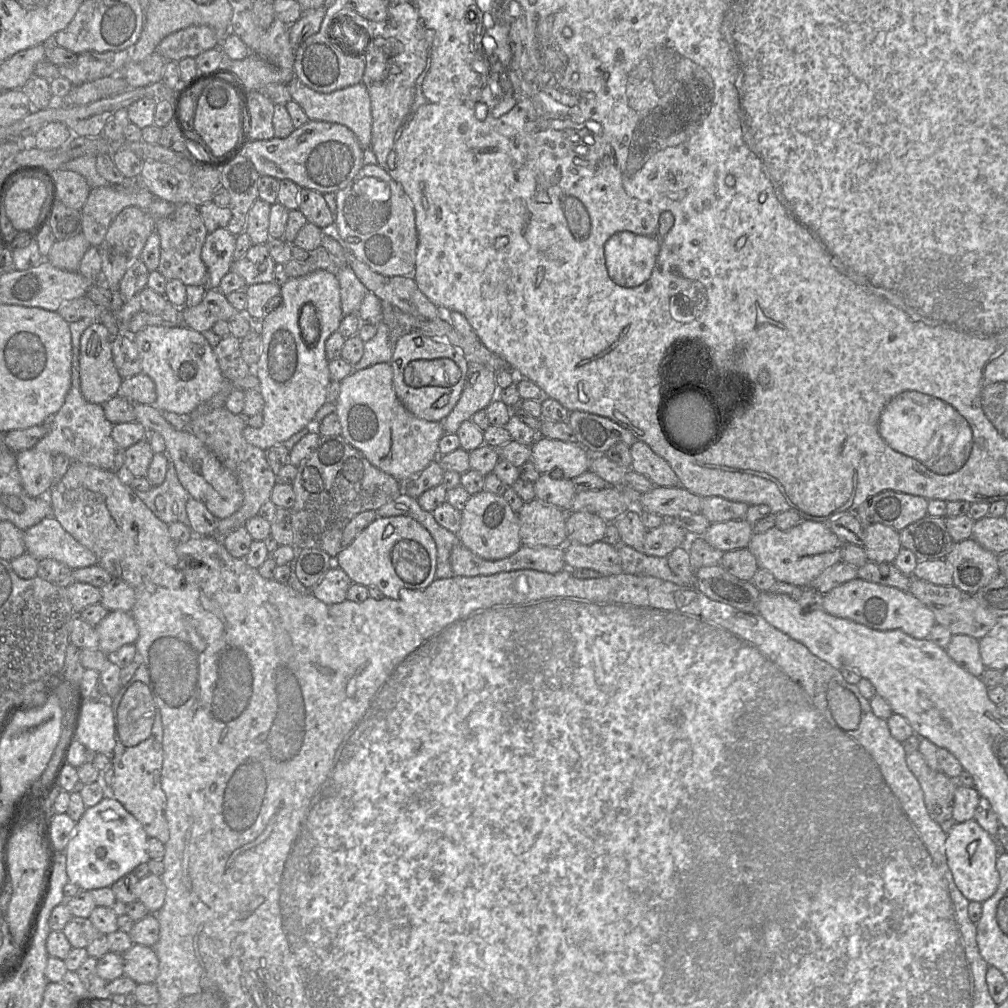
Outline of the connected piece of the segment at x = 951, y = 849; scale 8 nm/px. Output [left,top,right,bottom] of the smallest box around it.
[946,819,1000,903]

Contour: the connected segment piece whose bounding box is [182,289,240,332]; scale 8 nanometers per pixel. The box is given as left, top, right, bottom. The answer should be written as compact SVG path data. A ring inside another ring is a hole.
M207 289L203 300L194 307L184 306L184 325L197 331L211 330L220 320L230 321L240 312L234 308L219 289Z

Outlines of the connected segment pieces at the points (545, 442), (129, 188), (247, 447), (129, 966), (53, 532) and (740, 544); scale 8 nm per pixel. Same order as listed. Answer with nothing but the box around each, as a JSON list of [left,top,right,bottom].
[[529,436,590,479],[81,181,155,247],[187,407,277,536],[122,944,159,984],[24,516,97,570],[700,519,754,552]]

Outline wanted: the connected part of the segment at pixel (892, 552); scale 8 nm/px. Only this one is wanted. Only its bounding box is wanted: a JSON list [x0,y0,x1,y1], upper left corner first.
[862,524,902,564]

